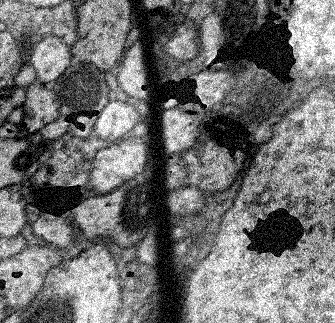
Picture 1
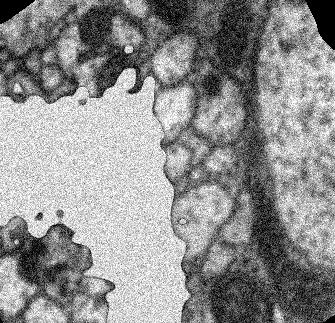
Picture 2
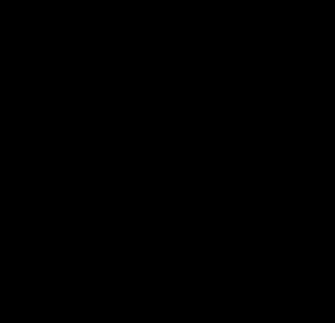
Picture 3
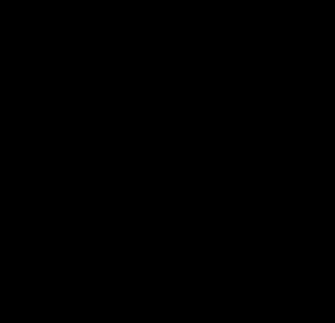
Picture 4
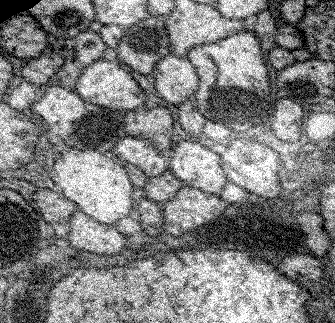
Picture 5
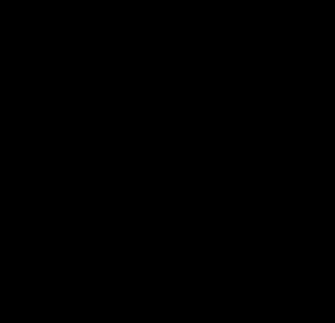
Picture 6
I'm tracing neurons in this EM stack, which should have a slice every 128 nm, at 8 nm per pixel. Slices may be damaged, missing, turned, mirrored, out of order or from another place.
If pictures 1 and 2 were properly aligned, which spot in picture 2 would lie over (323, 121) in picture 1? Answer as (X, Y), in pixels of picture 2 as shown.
(292, 17)

